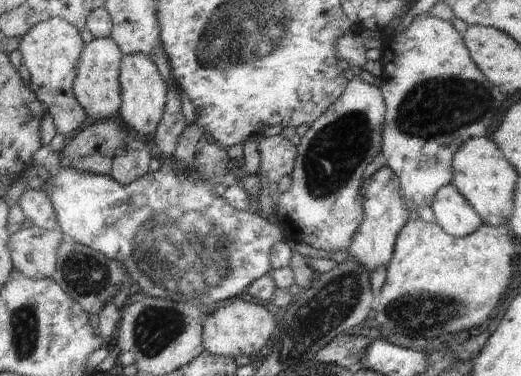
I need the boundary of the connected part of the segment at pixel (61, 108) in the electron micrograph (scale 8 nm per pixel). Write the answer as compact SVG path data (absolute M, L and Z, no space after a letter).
M51 18L29 30L17 47L28 89L32 90L47 108L57 134L76 134L89 123L88 115L74 92L74 80L78 78L78 62L86 46L86 42L82 42L80 32L76 26L63 18Z

